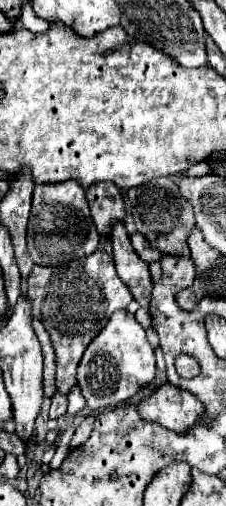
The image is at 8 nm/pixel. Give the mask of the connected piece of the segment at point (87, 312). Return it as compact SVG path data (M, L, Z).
M95 251L93 255L73 261L65 267L41 267L35 265L29 273L29 291L33 299L33 317L37 317L51 335L55 347L55 385L59 393L69 393L77 383L77 365L85 347L105 327L113 311L125 309L133 295L125 283L121 283L113 257L107 251Z

